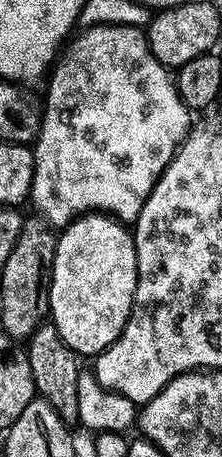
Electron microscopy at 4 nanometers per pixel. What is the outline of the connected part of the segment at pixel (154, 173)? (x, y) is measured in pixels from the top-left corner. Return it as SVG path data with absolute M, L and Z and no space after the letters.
M100 25L99 27L85 28L81 33L83 35L79 39L71 38L69 40L68 46L61 52L60 58L53 64L48 75L50 84L46 87L46 103L44 99L44 106L41 108L42 127L38 130L38 137L32 144L34 149L34 172L32 173L32 189L30 190L29 202L34 203L35 209L38 210L35 212L54 229L67 227L78 216L91 213L113 215L114 218L130 225L137 219L140 209L144 209L144 201L148 201L148 193L152 193L152 189L164 173L168 161L178 151L179 145L190 131L192 112L189 107L184 105L184 101L176 89L171 68L161 64L153 56L152 49L149 48L147 32L143 28L129 27L128 25Z

